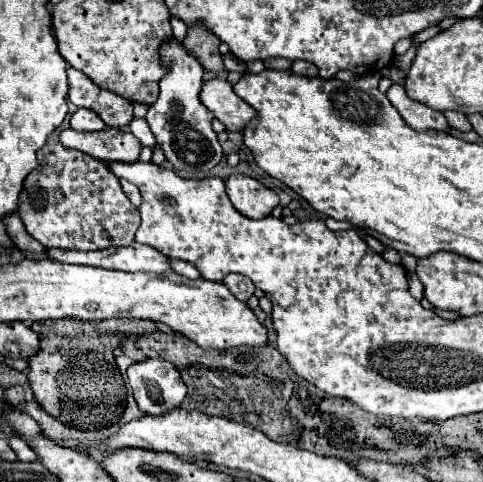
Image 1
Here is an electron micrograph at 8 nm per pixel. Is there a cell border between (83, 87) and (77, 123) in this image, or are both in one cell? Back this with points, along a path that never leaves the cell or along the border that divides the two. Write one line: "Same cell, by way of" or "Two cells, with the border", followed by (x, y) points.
Two cells, with the border (78, 108), (85, 108), (94, 111), (95, 113), (97, 113), (97, 115), (99, 115), (99, 117), (101, 117), (101, 119), (105, 122), (106, 126)

